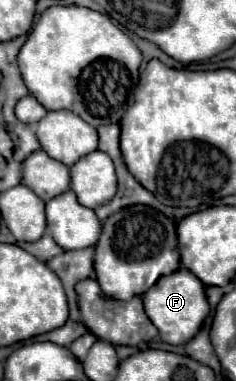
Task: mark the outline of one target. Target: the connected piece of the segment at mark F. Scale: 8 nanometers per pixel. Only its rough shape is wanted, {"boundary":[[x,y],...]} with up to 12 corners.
{"boundary":[[187,268],[143,294],[167,344],[185,344],[209,314],[205,284]]}

